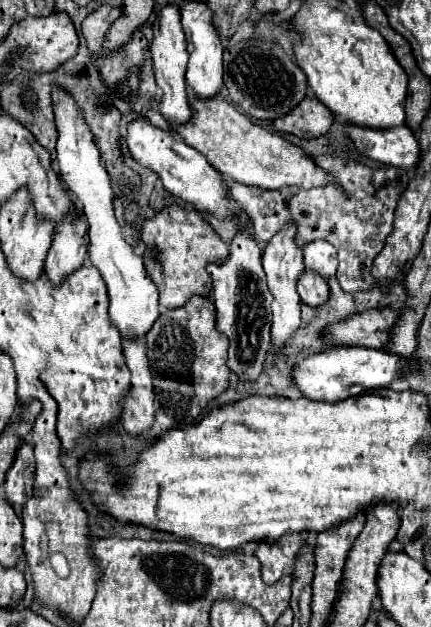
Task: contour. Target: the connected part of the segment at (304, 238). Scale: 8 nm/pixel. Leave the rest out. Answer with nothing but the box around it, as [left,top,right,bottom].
[227,155,409,293]

